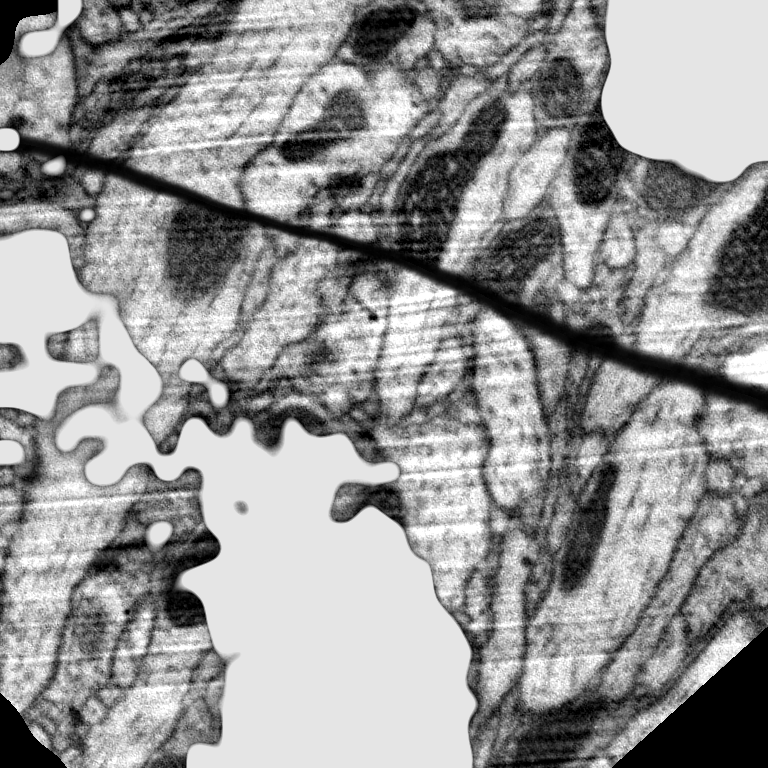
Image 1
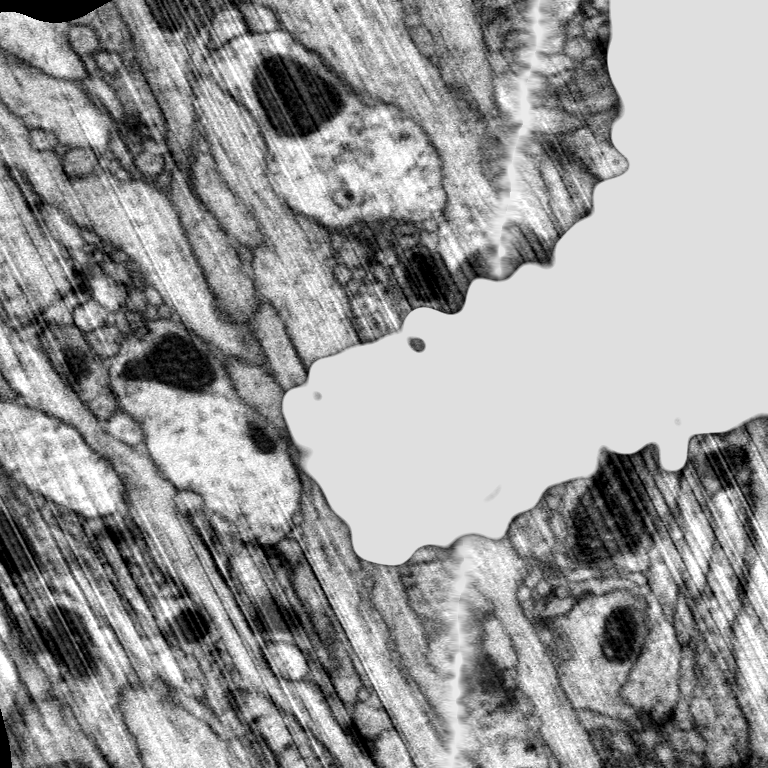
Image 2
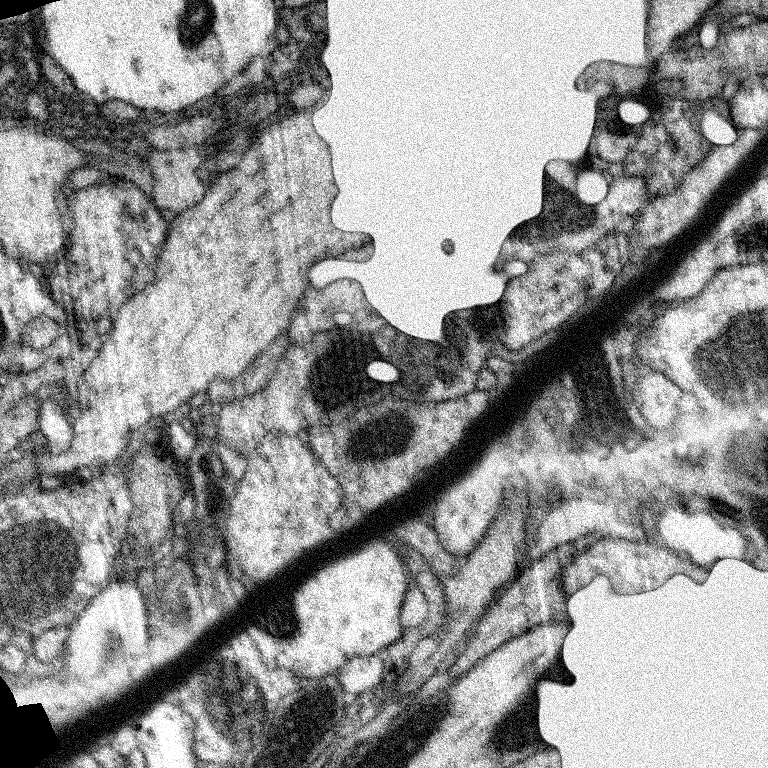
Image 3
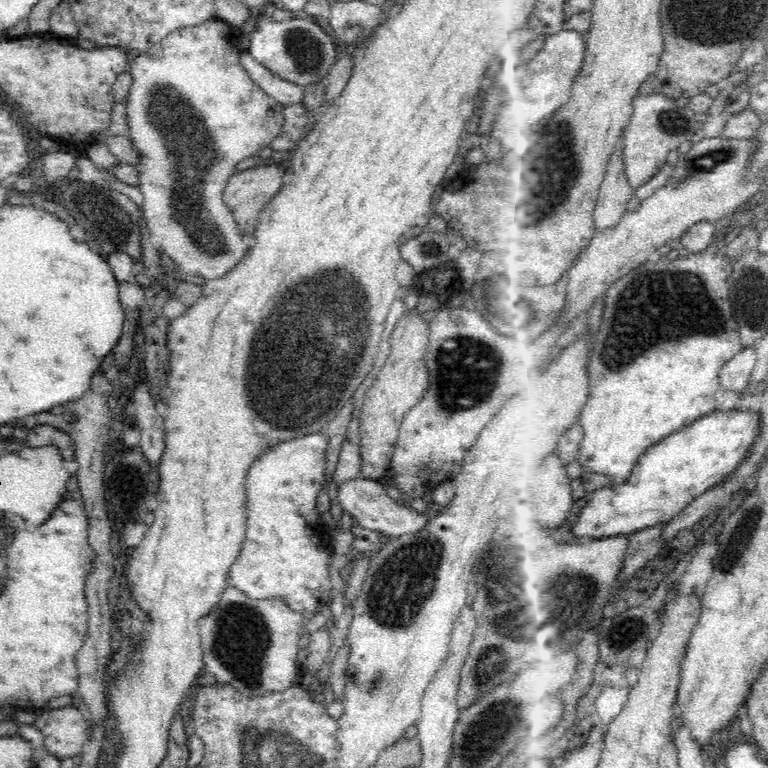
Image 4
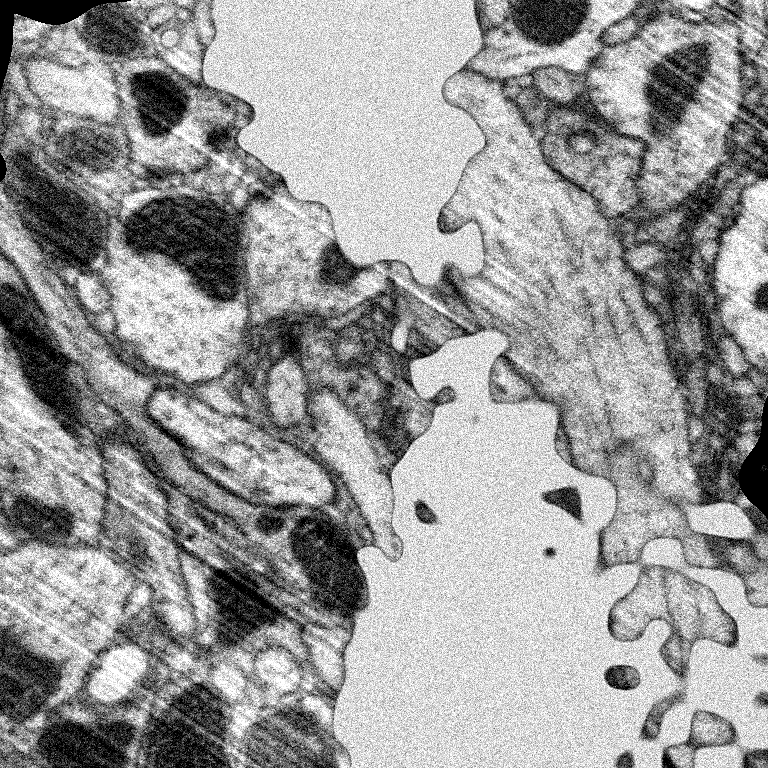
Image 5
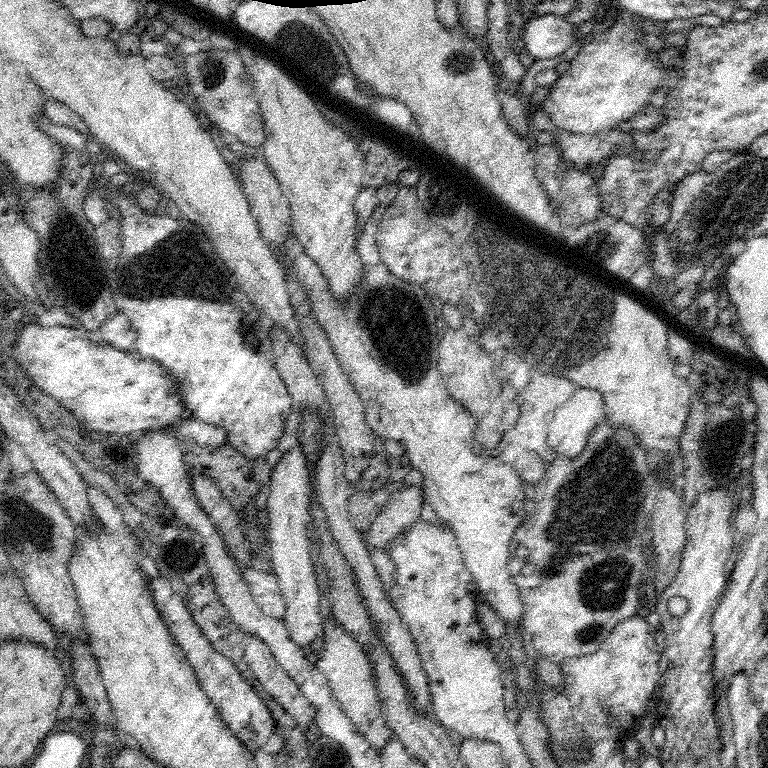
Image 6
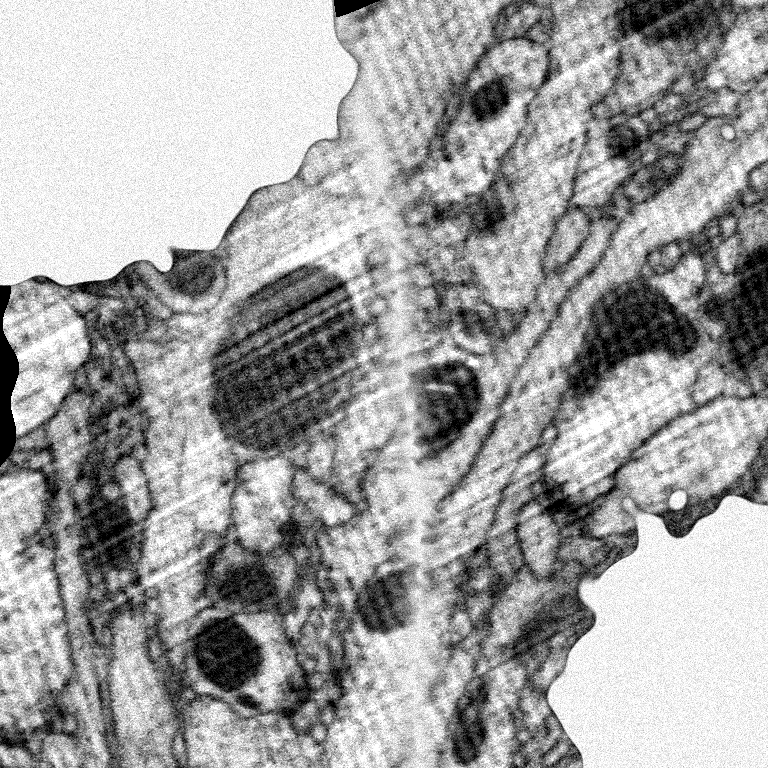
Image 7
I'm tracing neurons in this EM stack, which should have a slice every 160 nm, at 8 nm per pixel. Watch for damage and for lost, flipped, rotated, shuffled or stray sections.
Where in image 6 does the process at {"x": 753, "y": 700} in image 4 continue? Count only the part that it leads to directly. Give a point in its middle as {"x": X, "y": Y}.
{"x": 1, "y": 710}

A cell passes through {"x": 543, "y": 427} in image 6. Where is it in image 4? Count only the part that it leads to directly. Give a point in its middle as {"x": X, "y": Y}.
{"x": 365, "y": 500}

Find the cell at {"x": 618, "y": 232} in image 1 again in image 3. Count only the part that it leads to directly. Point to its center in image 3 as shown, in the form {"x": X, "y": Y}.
{"x": 656, "y": 396}

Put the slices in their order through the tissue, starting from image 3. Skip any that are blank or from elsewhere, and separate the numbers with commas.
3, 5, 1, 4, 7, 6, 2

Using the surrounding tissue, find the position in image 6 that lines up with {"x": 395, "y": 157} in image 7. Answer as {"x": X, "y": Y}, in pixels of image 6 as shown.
{"x": 393, "y": 114}

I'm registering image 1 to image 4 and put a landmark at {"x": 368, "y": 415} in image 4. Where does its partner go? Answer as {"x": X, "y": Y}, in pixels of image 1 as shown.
{"x": 289, "y": 256}

